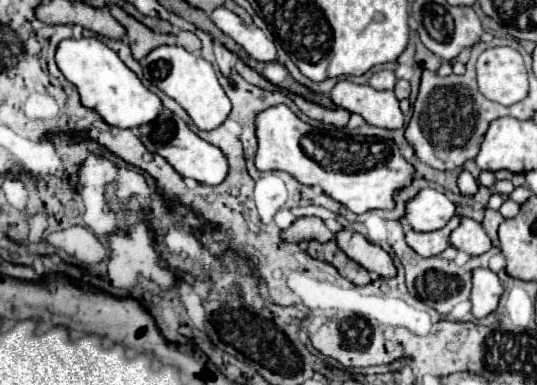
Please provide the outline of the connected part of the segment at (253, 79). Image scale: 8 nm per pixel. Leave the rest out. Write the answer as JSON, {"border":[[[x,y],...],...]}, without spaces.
{"border":[[[240,59],[236,61],[236,71],[248,81],[248,83],[252,83],[252,85],[258,85],[258,87],[262,87],[262,89],[276,89],[276,85],[272,85],[266,77],[262,77],[262,75],[258,75],[254,69],[250,69],[246,63],[242,63]]]}

